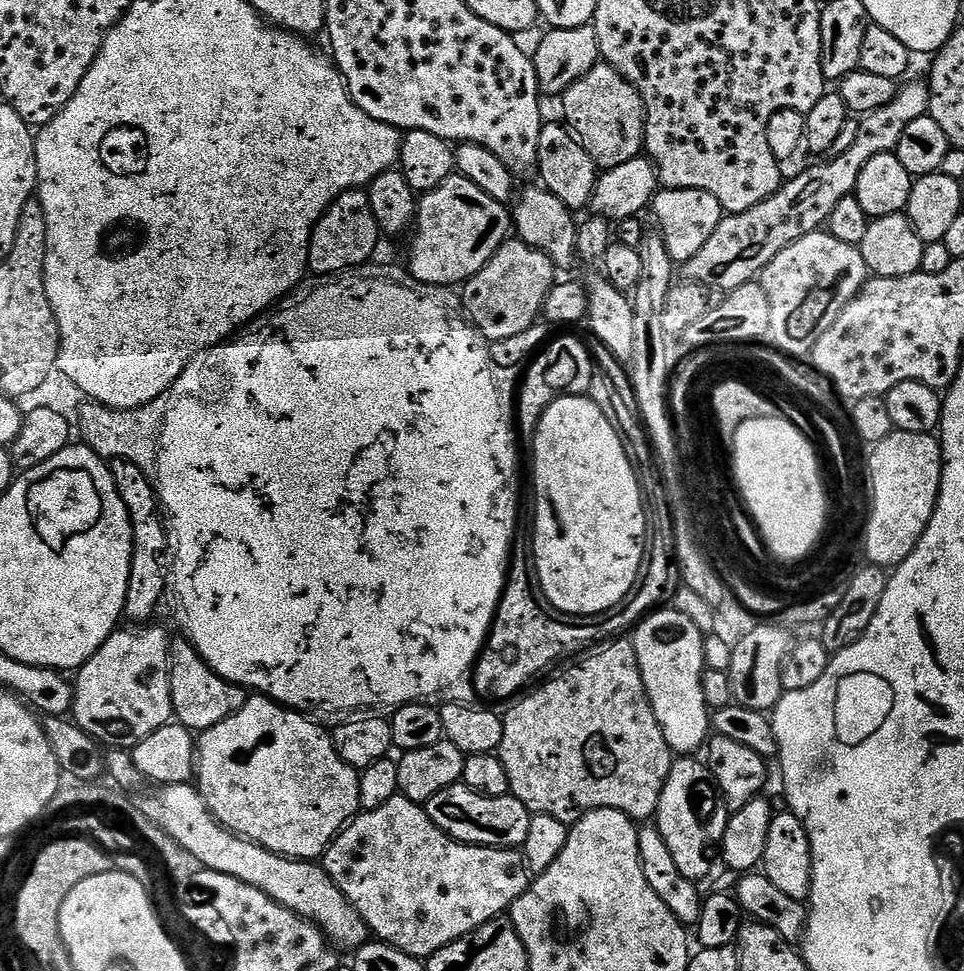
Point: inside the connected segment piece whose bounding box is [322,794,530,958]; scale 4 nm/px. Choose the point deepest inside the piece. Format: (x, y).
(417, 890)

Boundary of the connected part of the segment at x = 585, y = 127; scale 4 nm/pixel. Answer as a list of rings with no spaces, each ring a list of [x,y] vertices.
[[[609,64],[592,67],[563,94],[563,123],[590,154],[597,169],[622,166],[622,162],[637,159],[644,152],[644,103],[638,90]]]

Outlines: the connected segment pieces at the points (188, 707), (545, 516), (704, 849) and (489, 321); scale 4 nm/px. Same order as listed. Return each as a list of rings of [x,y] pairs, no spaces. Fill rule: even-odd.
[[[183,638],[173,639],[170,644],[170,694],[172,695],[172,710],[175,719],[184,727],[192,729],[193,733],[199,734],[205,732],[207,728],[218,726],[230,714],[234,714],[242,707],[246,699],[245,689],[229,684],[223,680],[213,668],[200,657],[195,648]]]
[[[588,395],[583,396],[560,396],[542,414],[542,418],[536,427],[536,435],[531,437],[532,444],[532,476],[536,479],[536,532],[532,536],[532,555],[536,557],[536,573],[540,579],[540,588],[546,594],[546,598],[558,610],[562,610],[571,616],[593,616],[602,614],[626,594],[630,594],[630,586],[638,578],[640,563],[644,557],[644,542],[650,531],[650,517],[644,512],[642,494],[638,490],[638,478],[634,478],[634,470],[630,458],[626,458],[626,450],[622,450],[622,442],[618,434],[614,434],[614,426],[598,410],[598,406]]]
[[[673,759],[662,798],[656,807],[654,823],[674,857],[678,870],[686,874],[686,878],[703,882],[712,872],[712,851],[715,848],[717,851],[724,843],[724,831],[730,813],[707,763],[703,759],[696,759]]]
[[[509,238],[490,262],[463,285],[463,309],[467,319],[489,342],[514,338],[522,334],[522,330],[530,330],[530,326],[541,319],[546,298],[552,285],[557,283],[556,275],[558,269],[547,254],[531,248],[525,240]]]

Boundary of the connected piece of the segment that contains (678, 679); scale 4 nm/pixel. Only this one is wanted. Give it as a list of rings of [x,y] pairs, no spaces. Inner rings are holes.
[[[662,608],[644,618],[634,630],[632,641],[635,653],[638,654],[639,672],[642,674],[643,685],[646,686],[648,701],[651,709],[663,728],[663,736],[672,752],[678,756],[693,755],[707,743],[711,729],[711,715],[701,686],[704,667],[705,635],[698,630],[694,622],[686,614],[680,614],[673,608]]]

